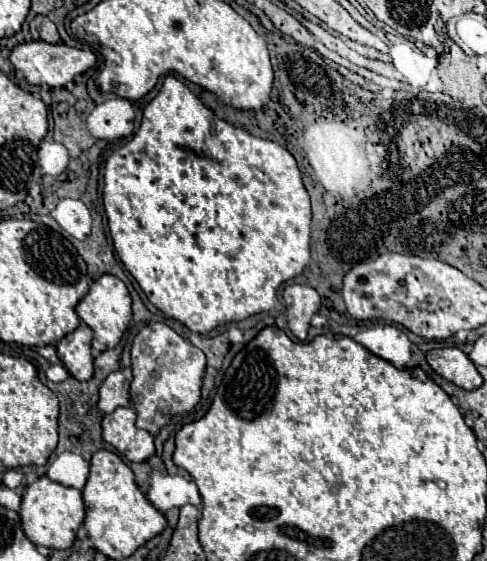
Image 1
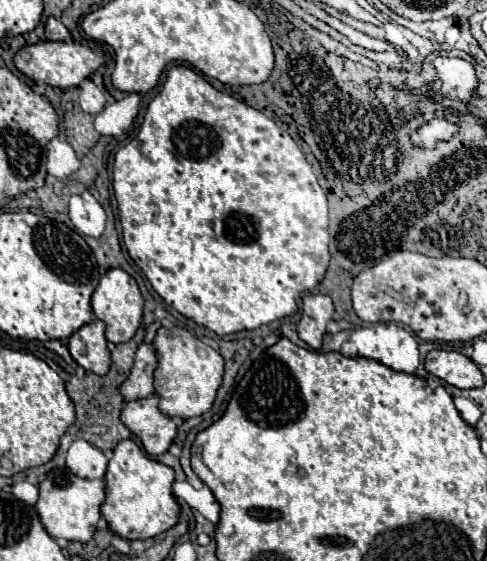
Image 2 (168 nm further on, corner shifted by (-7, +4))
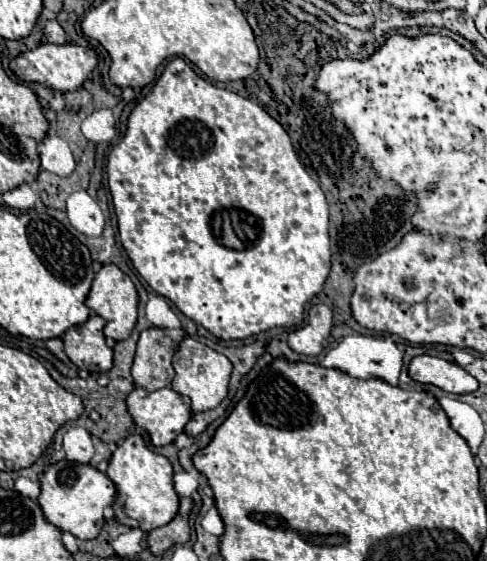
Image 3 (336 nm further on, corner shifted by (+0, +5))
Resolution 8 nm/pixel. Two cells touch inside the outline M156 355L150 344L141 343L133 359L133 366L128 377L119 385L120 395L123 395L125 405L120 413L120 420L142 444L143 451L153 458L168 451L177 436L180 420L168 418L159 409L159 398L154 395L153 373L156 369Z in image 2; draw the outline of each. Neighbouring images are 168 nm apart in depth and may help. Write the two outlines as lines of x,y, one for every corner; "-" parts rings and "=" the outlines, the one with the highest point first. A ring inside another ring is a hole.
141,343
128,377
119,385
120,395
123,395
125,402
140,400
154,393
153,373
156,363
157,359
151,343
=
153,393
140,400
125,402
119,418
151,458
168,451
180,425
179,419
168,418
160,412
159,398

